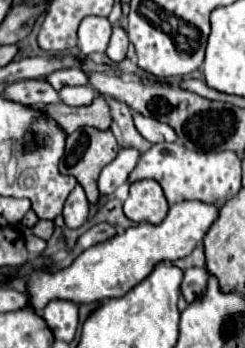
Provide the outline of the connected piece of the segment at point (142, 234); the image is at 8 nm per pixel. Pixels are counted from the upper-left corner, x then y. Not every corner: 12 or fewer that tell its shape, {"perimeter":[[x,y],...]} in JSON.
{"perimeter":[[181,201],[29,283],[31,307],[121,297],[203,243],[221,203]]}

